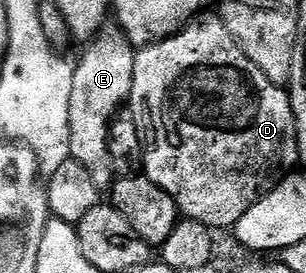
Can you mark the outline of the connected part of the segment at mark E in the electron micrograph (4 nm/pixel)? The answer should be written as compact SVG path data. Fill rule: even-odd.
M118 27L100 29L98 37L84 48L88 49L84 51L83 58L77 61L73 75L73 96L69 99L70 160L81 163L81 167L89 171L89 179L93 179L100 191L110 190L113 184L107 143L111 123L131 99L137 49L131 46L130 40L132 38Z

